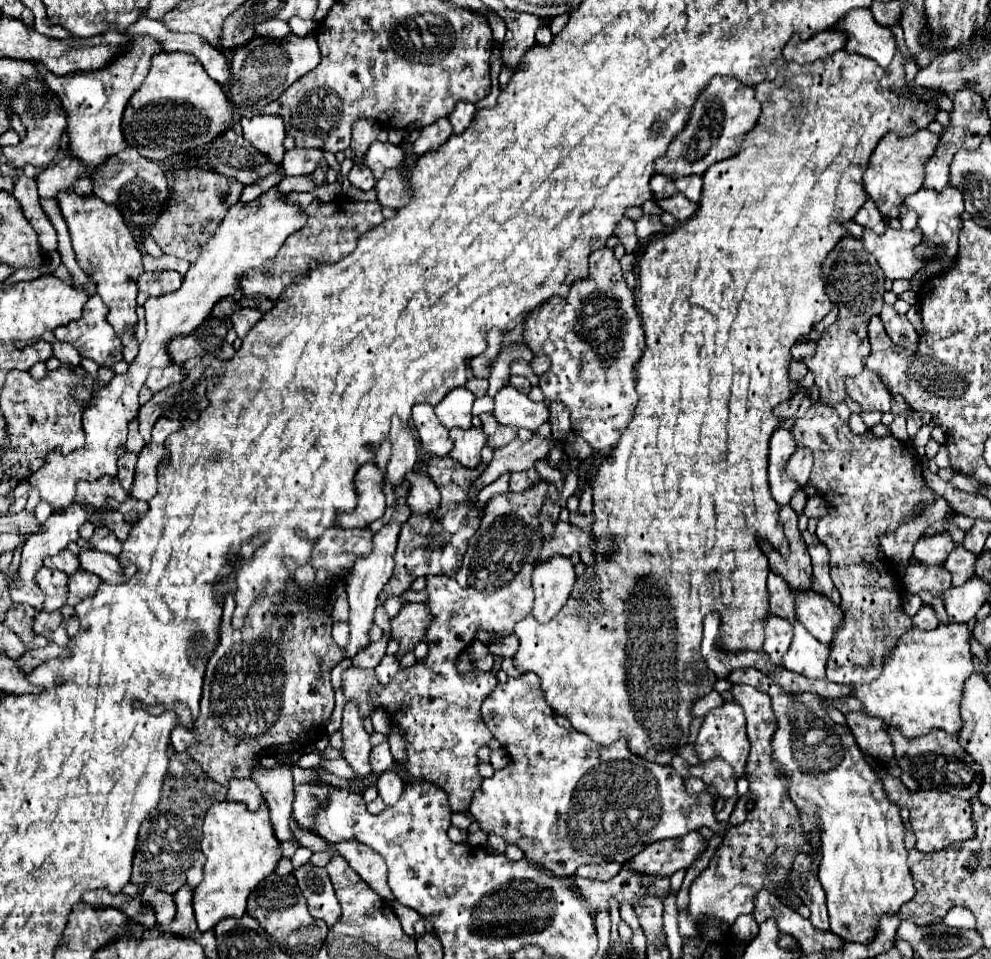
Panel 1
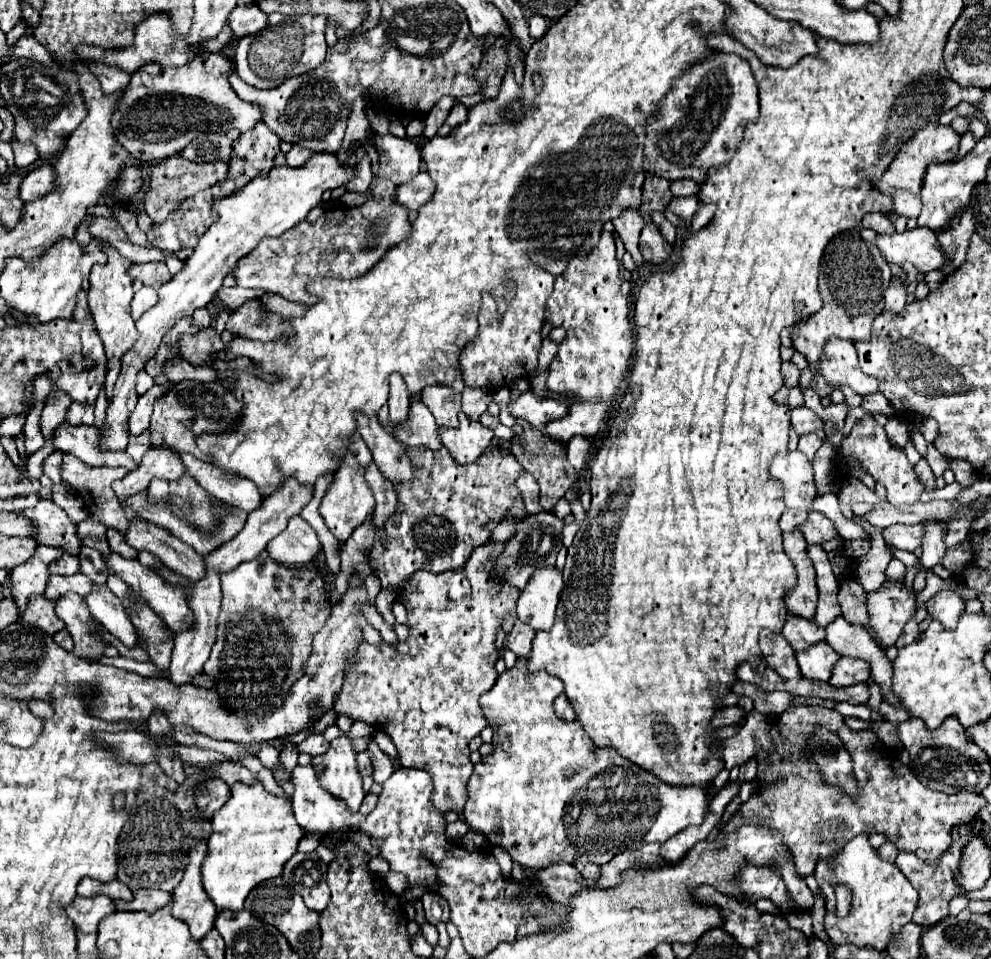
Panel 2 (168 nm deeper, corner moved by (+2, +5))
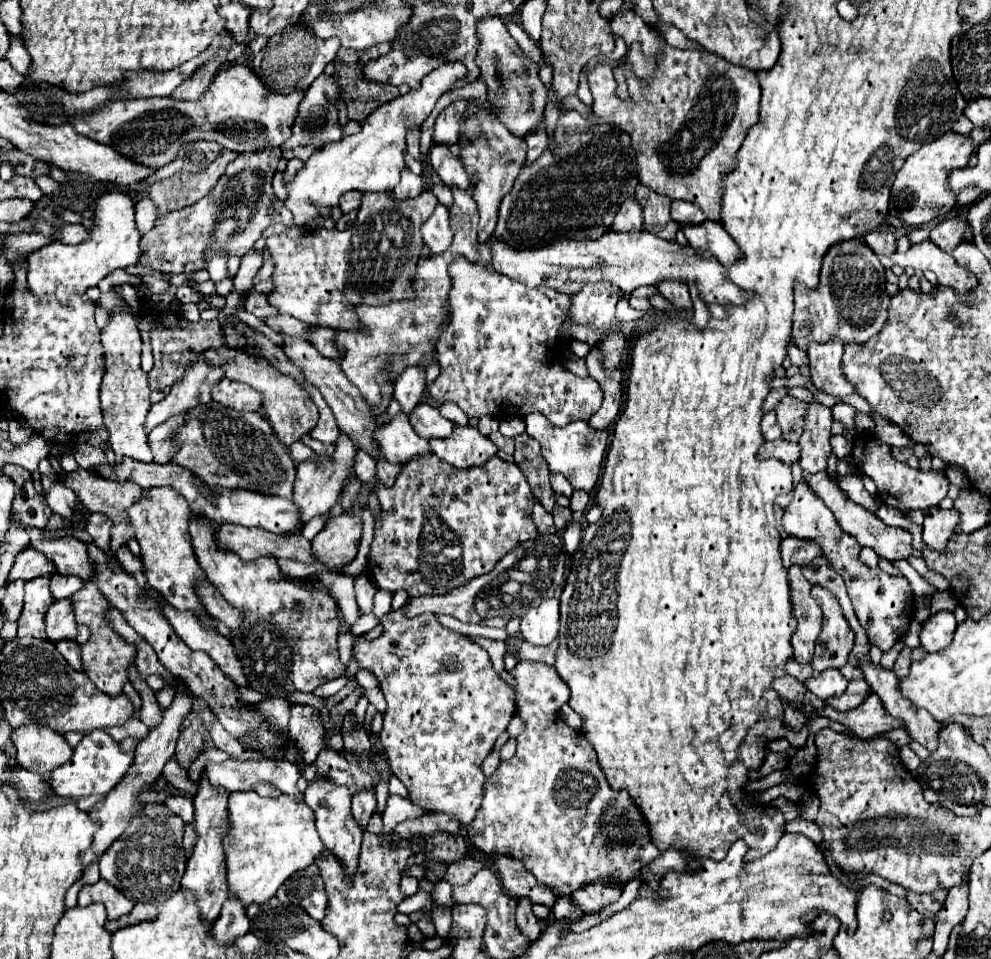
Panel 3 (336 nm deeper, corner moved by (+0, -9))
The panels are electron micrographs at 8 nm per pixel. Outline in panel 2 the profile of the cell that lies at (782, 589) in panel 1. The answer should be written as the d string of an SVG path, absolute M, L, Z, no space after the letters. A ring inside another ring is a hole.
M787 614L787 624L781 634L793 646L793 650L801 650L809 646L809 642L805 642L803 636L817 636L813 642L825 640L825 628L819 628L815 620L803 620L793 614Z

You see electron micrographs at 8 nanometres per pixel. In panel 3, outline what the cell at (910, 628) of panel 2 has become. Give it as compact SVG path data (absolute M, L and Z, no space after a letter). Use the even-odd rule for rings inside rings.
M903 648L901 650L901 658L897 658L897 662L893 666L897 678L903 678L903 676L909 674L909 666L911 666L911 658L909 656L911 656L911 648Z

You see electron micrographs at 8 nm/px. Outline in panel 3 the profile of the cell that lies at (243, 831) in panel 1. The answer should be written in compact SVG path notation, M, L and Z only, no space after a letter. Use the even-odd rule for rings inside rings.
M231 792L227 804L229 804L229 828L223 836L223 850L227 860L229 898L239 900L245 908L253 902L263 904L269 898L273 898L277 888L293 872L313 864L319 852L325 848L315 830L315 814L305 802L295 802L295 798L287 798L287 796L261 798L257 792Z

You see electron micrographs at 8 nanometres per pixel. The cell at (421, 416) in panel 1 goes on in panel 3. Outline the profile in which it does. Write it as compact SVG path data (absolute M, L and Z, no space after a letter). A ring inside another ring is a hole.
M399 412L389 424L379 426L379 444L383 446L383 454L387 454L391 464L403 464L415 456L431 452L429 440L421 438L413 430L403 412Z

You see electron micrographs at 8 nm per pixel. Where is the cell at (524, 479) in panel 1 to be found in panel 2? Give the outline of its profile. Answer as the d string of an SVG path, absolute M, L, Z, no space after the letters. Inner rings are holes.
M523 472L517 480L517 488L523 496L523 502L525 502L525 508L529 514L537 514L537 512L543 512L543 508L539 506L539 486L535 482L535 478L529 474L529 472Z

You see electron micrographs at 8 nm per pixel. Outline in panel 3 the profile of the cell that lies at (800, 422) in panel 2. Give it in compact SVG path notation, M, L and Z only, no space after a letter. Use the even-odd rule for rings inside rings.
M779 438L779 440L767 442L767 446L763 446L763 454L769 454L773 458L779 458L781 462L793 464L799 458L799 444Z

